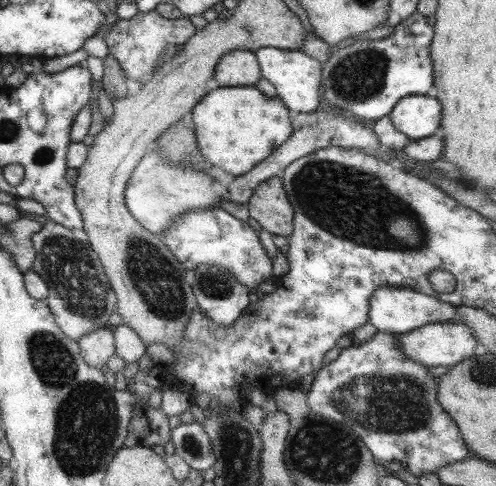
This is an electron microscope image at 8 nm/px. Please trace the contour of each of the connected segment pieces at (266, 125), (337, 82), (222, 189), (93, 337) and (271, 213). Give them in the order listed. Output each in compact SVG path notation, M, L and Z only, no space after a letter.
M254 86L210 90L191 110L198 154L207 166L215 166L234 178L246 174L289 138L288 111L277 96L267 98Z
M415 11L397 24L393 33L386 38L367 42L351 41L337 46L322 64L319 82L321 88L323 87L323 97L329 105L334 106L335 111L371 124L378 118L387 117L401 98L425 96L433 88L433 66L429 58L432 36L433 27L427 24L427 17Z
M161 149L147 151L127 180L124 201L131 216L145 229L159 237L180 215L198 208L213 208L228 198L228 188L193 168L169 166Z
M101 327L77 340L81 358L87 366L101 368L114 353L114 338L110 327Z
M280 176L257 185L247 204L249 216L267 232L286 238L292 233L294 210L283 190Z

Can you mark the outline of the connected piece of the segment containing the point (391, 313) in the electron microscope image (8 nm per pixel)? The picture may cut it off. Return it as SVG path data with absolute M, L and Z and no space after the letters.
M378 288L369 299L368 322L382 333L403 334L427 324L454 320L455 308L451 303L442 301L439 296L431 296L407 288Z

